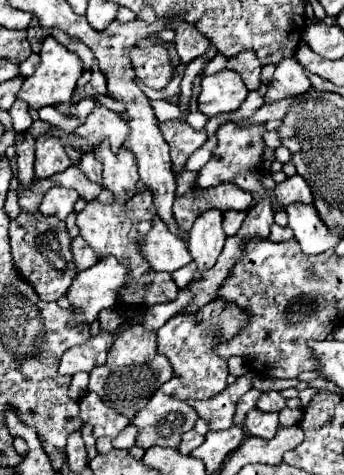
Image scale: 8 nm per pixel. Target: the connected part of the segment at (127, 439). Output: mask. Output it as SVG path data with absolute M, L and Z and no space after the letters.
M128 425L112 443L114 443L114 447L118 447L118 449L132 449L134 447L134 439L136 439L136 433L138 433L138 427L134 427L134 425Z

